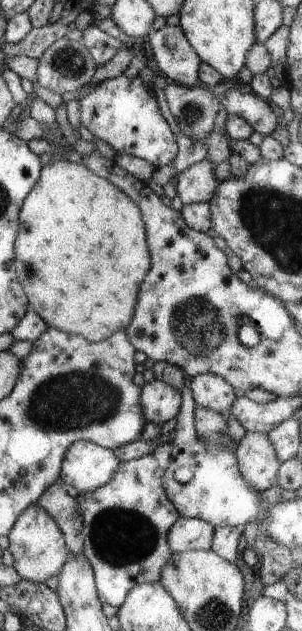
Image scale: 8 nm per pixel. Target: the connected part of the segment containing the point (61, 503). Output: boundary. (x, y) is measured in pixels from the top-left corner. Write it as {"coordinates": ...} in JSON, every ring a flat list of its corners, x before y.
{"coordinates":[[55,481,43,491,43,494,36,503,55,519,55,522,61,529,69,552,76,555,83,555,83,521,77,499,71,497,63,489,63,486]]}

